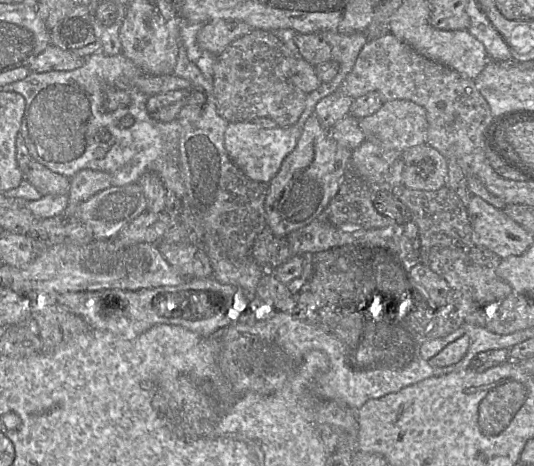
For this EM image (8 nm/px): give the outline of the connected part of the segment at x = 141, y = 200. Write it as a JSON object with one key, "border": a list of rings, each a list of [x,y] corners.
{"border":[[[138,182],[124,186],[111,186],[93,195],[78,208],[78,218],[92,232],[94,239],[115,238],[134,219],[147,209],[147,201]]]}

